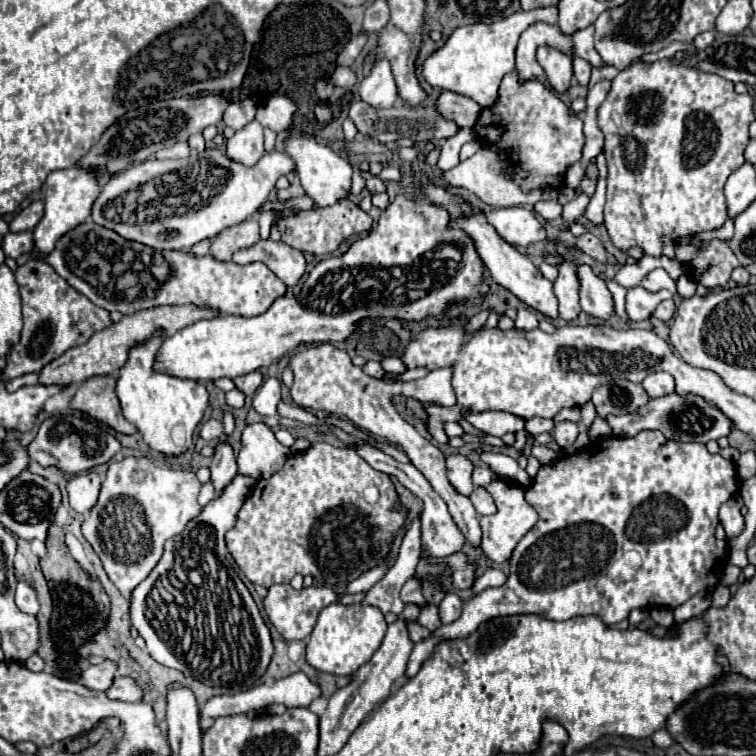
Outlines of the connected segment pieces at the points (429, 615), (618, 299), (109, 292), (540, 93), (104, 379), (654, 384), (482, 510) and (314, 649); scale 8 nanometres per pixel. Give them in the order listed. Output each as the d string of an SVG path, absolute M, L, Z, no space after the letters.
M424 604L422 612L418 616L418 622L426 628L430 628L430 632L436 632L442 626L442 620L438 616L438 608L434 604Z
M598 274L604 282L606 282L606 286L608 286L608 290L612 292L612 296L614 296L614 304L616 304L616 314L622 318L622 320L628 320L626 318L626 312L624 312L624 298L626 298L626 288L624 286L620 286L620 284L616 284L612 278L606 278L604 274Z
M92 220L62 234L54 252L44 256L44 262L96 306L122 314L134 314L156 306L198 304L202 308L214 308L218 314L250 318L264 314L276 298L286 294L286 284L262 262L240 266L232 260L216 260L210 254L192 256L186 250L156 252L150 246L124 240Z
M518 70L508 72L502 78L498 98L490 108L482 110L474 132L478 140L498 152L508 162L508 176L524 192L564 188L564 180L558 180L574 162L582 158L584 132L582 120L570 114L568 106L558 98L558 94L538 80L520 82Z
M92 376L86 382L82 382L72 396L70 406L90 414L92 418L106 422L116 432L134 434L136 428L130 424L120 410L120 402L116 396L116 378L114 376Z
M654 372L646 376L642 386L650 394L650 398L658 398L658 396L666 396L674 392L674 378L668 372Z
M474 488L474 492L470 494L470 500L472 500L476 512L482 514L482 516L496 512L494 500L490 500L490 492L486 492L484 488Z
M334 602L322 608L318 616L318 622L306 644L306 662L322 672L340 674L340 676L352 674L372 658L372 654L382 644L384 634L386 634L386 626L380 608L368 604L344 606L340 602Z

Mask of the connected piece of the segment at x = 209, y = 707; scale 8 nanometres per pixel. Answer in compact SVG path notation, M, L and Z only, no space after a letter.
M296 672L296 674L292 674L288 678L282 678L282 680L267 678L261 684L246 690L246 692L214 696L204 704L204 708L200 708L200 712L204 716L210 716L210 718L220 718L220 716L230 716L230 714L246 714L246 712L256 710L256 708L266 708L268 704L274 704L274 702L280 702L280 704L284 704L288 708L292 708L292 706L308 706L318 696L320 696L318 684L314 684L306 674Z

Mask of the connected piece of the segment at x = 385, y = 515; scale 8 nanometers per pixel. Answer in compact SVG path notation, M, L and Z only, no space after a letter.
M314 442L306 452L292 454L286 460L286 464L274 476L270 476L270 480L258 480L256 482L254 490L250 492L248 500L244 502L244 506L238 512L236 526L226 534L226 546L228 546L228 552L232 554L234 562L238 564L238 568L246 574L246 578L254 584L264 586L264 588L270 588L272 584L280 584L280 582L290 582L296 572L302 574L302 576L308 576L308 574L314 576L314 580L318 584L338 586L338 584L346 584L346 582L356 580L364 570L374 566L376 558L380 558L388 552L388 542L394 540L400 534L400 530L404 526L404 516L406 516L406 512L396 506L396 490L394 490L394 484L392 484L390 476L370 468L352 448L336 448L336 446L330 446L326 442Z

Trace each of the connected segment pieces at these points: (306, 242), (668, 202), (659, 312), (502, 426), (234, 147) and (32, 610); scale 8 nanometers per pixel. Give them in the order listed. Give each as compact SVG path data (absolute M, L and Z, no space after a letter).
M340 200L334 206L320 208L320 210L308 210L308 212L298 212L290 218L282 218L278 222L278 228L282 232L282 242L290 244L296 250L310 252L314 256L326 256L332 254L346 238L368 232L372 226L372 218L362 212L354 202L350 200Z
M658 60L658 62L650 62L650 64L640 62L640 64L628 66L626 70L622 70L612 80L612 88L610 88L606 100L596 110L596 118L598 118L598 128L604 134L604 156L606 156L606 164L608 164L604 226L608 228L610 240L618 250L628 252L630 248L640 248L646 256L660 258L662 256L662 238L670 238L672 242L676 242L678 238L684 238L684 236L712 232L712 230L716 230L724 224L724 220L728 216L726 196L724 196L726 178L746 162L744 160L744 148L750 140L748 124L754 120L752 96L750 94L740 96L740 94L734 92L734 84L730 80L724 80L724 78L714 76L714 74L702 74L702 72L696 72L696 70L690 70L690 68L684 68L684 66L674 66L674 64L670 64L670 60Z
M664 300L664 302L660 302L660 304L656 306L656 310L654 310L654 316L666 322L666 320L670 320L670 318L672 318L674 310L676 310L674 302L672 302L672 300Z
M466 412L466 420L492 436L504 436L506 432L518 432L524 428L524 420L506 412Z
M252 120L242 130L238 130L226 144L226 156L230 156L230 160L246 164L248 168L254 166L264 156L262 124L258 124L258 120Z
M20 584L18 596L16 596L16 606L20 608L20 612L26 614L36 614L36 592L32 592L26 584Z

